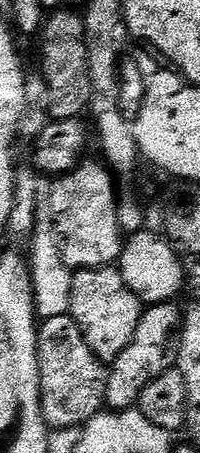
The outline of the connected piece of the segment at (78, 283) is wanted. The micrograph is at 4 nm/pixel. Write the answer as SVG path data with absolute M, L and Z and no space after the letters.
M115 266L95 267L85 271L76 271L72 277L72 320L82 329L82 337L86 337L86 345L94 349L100 359L111 361L134 341L134 333L138 329L138 321L142 314L142 304L134 293L122 281L119 270Z

